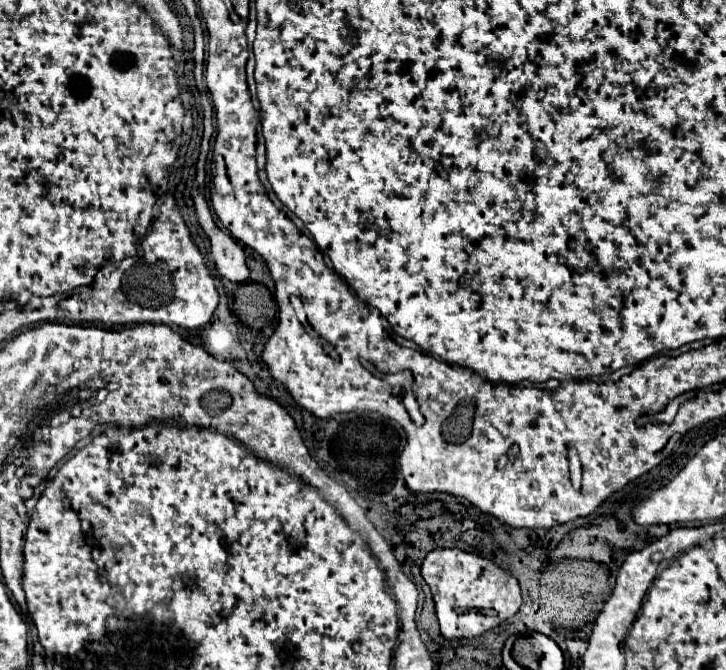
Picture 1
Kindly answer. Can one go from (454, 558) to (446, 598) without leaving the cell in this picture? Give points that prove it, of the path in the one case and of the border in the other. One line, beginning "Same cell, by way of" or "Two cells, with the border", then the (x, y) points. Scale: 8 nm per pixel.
Same cell, by way of (456, 578)

